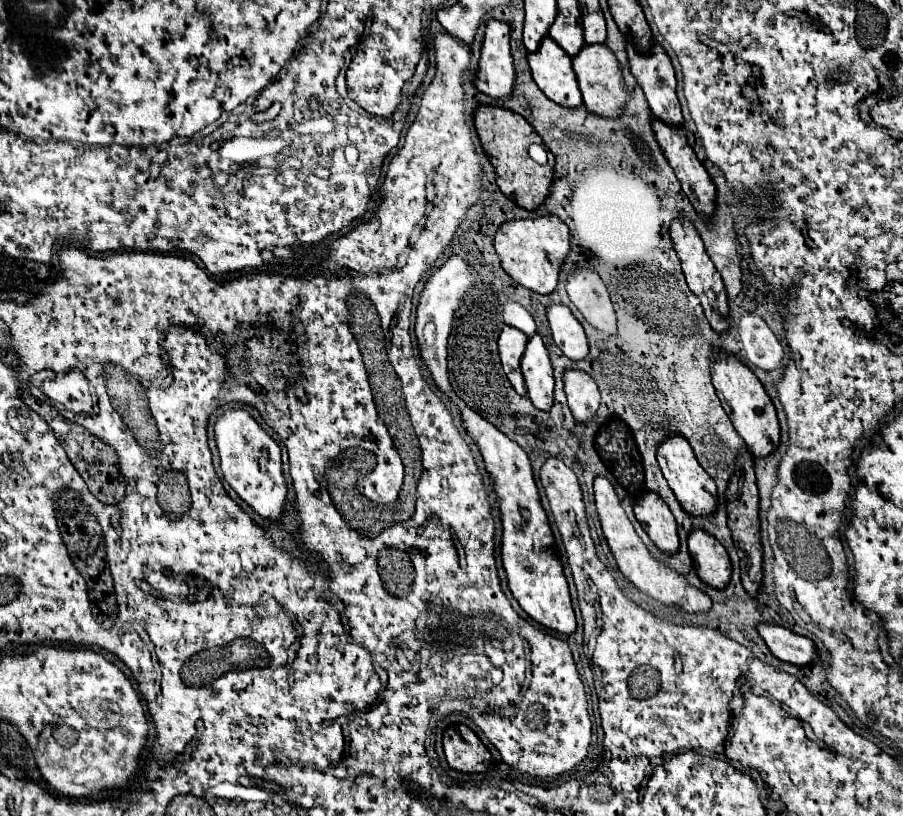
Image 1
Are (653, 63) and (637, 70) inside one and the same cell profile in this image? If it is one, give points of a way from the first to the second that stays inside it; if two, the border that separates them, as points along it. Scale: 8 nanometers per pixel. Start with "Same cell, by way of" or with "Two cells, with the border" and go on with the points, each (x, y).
Same cell, by way of (644, 64)

